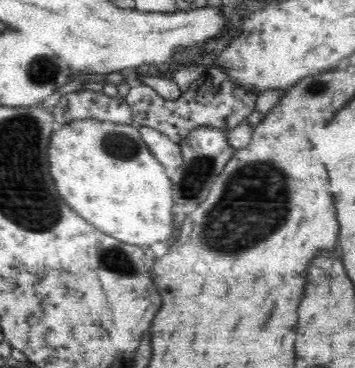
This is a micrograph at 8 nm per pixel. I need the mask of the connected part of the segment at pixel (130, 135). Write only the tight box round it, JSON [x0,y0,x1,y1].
[48,118,174,248]

